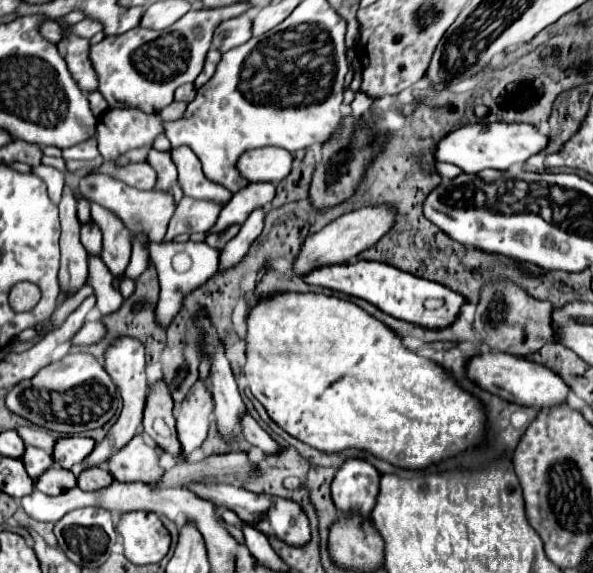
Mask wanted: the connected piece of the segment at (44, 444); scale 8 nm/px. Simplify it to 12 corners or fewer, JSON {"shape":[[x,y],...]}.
{"shape":[[41,427],[19,431],[25,445],[53,453],[57,437]]}

